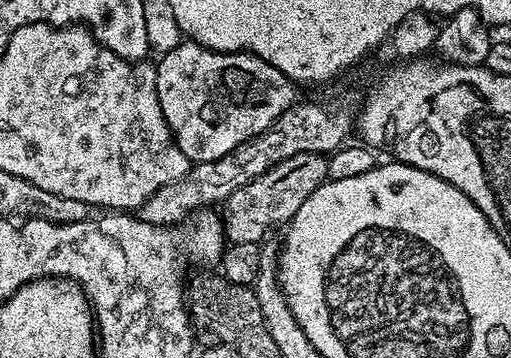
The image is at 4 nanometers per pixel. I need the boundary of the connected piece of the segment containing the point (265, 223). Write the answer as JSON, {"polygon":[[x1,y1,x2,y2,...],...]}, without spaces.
{"polygon":[[296,154,296,158,286,158,268,170,260,174,248,186,240,186,221,205,220,215,222,229,226,231,226,239,231,245,240,243,252,243,261,245,262,239,273,230,277,224,289,225,291,218,304,206,304,198,312,194,329,177,329,159,320,154]]}

